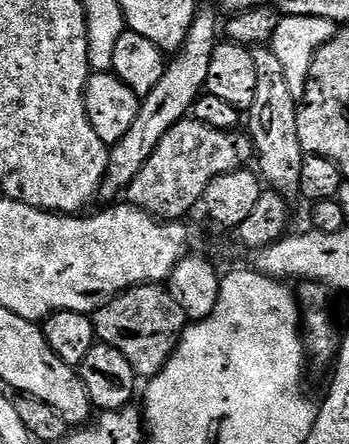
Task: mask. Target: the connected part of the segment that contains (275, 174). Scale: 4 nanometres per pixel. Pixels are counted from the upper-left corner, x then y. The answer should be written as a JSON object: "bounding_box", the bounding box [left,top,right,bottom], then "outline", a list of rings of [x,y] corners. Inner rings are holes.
{"bounding_box":[246,46,306,202],"outline":[[[257,46],[251,49],[251,54],[254,58],[255,89],[254,102],[246,110],[246,132],[252,141],[255,163],[260,163],[258,172],[263,183],[292,202],[300,196],[302,162],[306,155],[298,142],[298,101],[294,94],[290,94],[278,54],[274,54],[268,46]]]}

